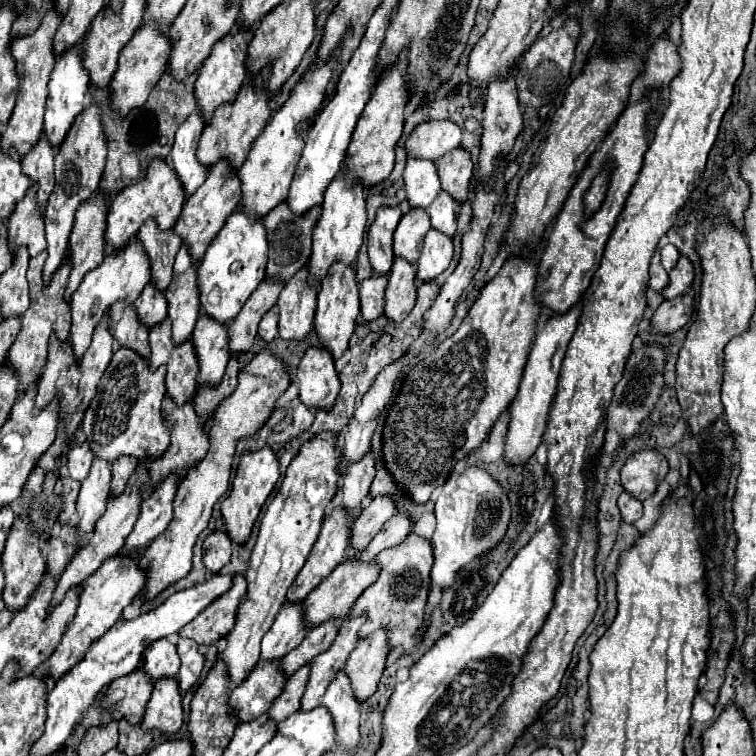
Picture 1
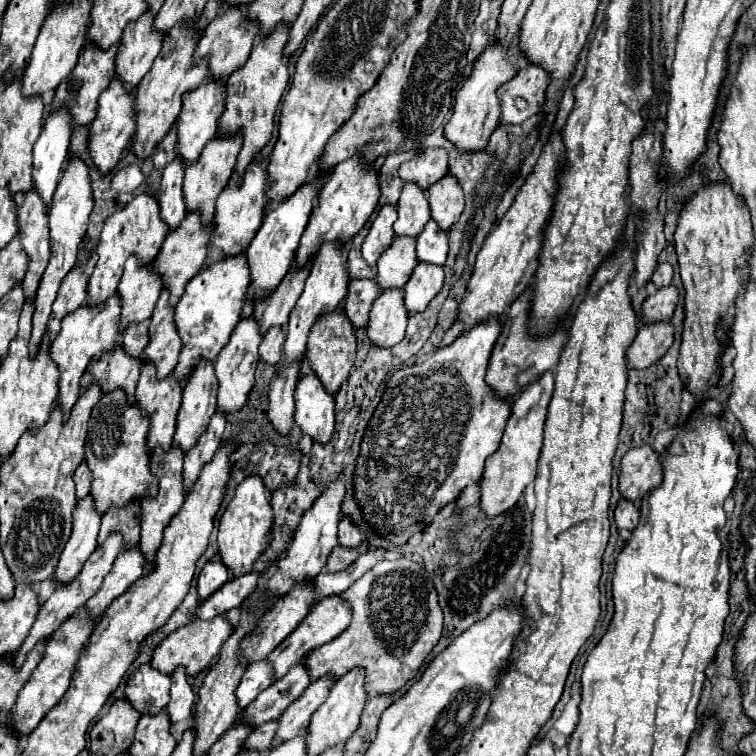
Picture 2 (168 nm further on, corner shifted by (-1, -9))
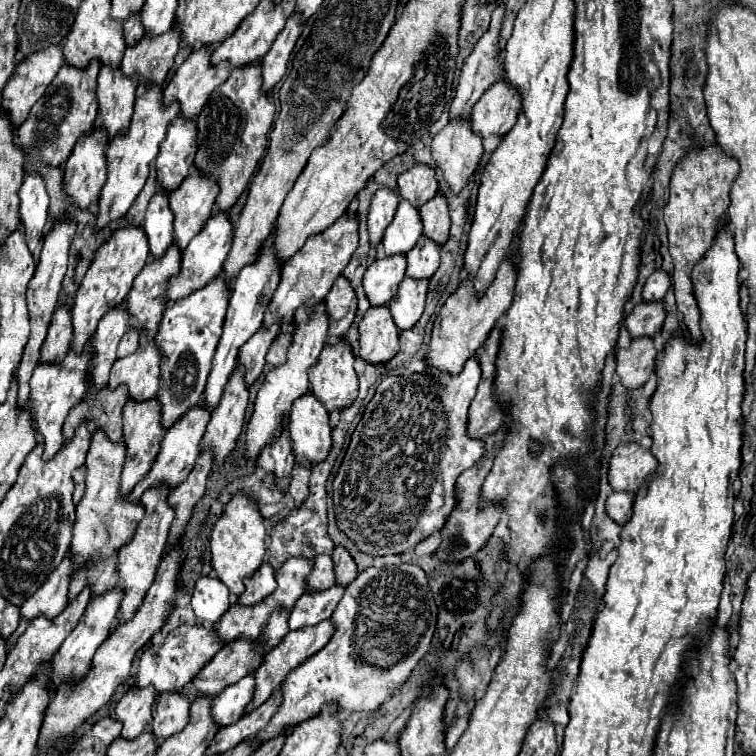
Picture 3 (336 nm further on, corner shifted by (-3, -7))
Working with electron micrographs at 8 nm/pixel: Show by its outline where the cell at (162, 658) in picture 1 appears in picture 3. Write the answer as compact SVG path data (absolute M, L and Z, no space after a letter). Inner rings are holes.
M131 685L125 691L123 699L117 703L115 713L113 713L123 723L121 737L133 739L151 727L151 721L153 721L151 707L153 707L157 695L159 693L155 691L155 687Z

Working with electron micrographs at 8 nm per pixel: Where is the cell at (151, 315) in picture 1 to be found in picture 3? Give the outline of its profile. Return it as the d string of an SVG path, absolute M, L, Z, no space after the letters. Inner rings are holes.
M131 329L131 331L127 331L125 337L121 339L121 345L119 345L119 349L117 349L117 355L119 355L119 357L127 357L129 353L133 353L133 349L137 349L137 345L139 345L139 335L137 335L135 329Z

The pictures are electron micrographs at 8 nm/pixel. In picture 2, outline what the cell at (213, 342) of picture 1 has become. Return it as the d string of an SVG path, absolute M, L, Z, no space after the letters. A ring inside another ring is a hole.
M203 361L191 373L183 389L183 403L177 413L177 429L173 435L173 445L187 453L199 435L207 429L211 415L217 409L217 377L213 361Z

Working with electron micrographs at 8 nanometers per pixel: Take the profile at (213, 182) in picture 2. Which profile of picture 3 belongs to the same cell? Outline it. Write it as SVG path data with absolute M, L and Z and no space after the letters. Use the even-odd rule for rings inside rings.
M191 169L189 177L169 193L169 203L175 213L175 241L181 247L187 247L203 229L205 221L211 217L217 193L219 181L197 169Z

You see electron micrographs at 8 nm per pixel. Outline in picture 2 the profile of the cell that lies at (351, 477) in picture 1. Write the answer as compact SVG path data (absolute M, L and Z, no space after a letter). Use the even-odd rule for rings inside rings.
M341 519L339 521L339 545L347 547L347 549L355 549L363 543L363 535L361 529L357 525L351 523L351 519Z

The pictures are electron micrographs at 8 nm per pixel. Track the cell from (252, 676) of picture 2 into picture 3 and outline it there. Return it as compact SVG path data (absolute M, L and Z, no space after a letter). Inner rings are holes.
M249 675L229 685L215 697L213 715L217 717L217 721L221 721L221 727L229 725L231 721L237 721L245 713L245 707L251 703L253 693L255 693L255 675Z

